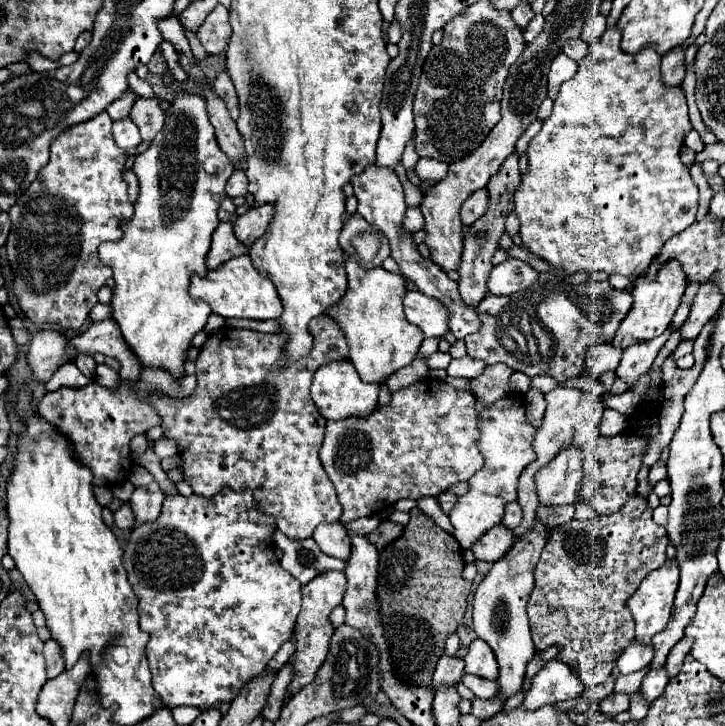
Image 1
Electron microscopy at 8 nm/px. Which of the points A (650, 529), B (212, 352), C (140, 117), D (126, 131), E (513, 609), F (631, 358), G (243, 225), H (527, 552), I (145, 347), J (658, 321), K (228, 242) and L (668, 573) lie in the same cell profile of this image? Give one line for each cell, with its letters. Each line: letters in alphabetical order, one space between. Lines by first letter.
A
B
C
D
E H
F
G
I
J
K
L

